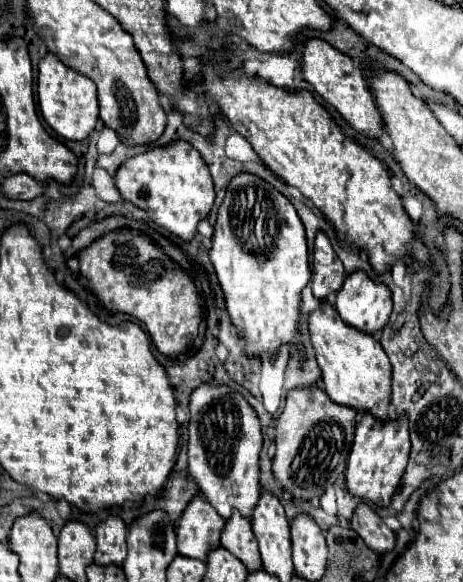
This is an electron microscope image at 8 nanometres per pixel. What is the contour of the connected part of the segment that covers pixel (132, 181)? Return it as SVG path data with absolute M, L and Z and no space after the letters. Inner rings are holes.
M176 141L162 149L148 149L146 153L128 159L116 171L114 181L124 201L144 209L154 223L168 229L182 241L192 241L198 223L208 217L216 197L208 167L204 165L200 153L184 141Z

